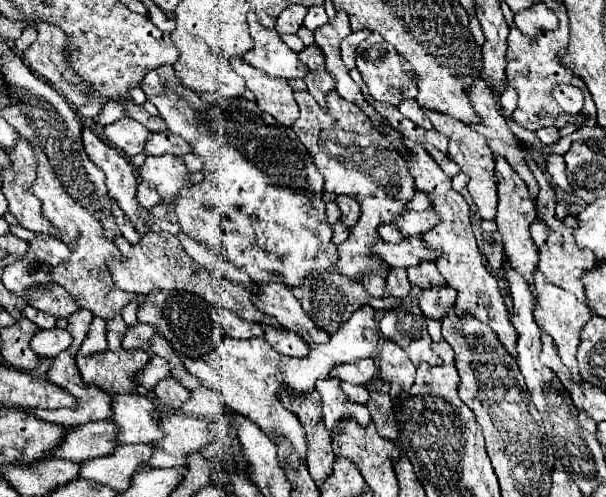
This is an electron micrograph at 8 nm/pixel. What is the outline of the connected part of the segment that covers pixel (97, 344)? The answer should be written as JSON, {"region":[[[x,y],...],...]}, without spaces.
{"region":[[[93,317],[91,329],[85,337],[85,341],[81,343],[79,351],[75,357],[85,357],[85,355],[93,355],[93,353],[103,353],[107,351],[107,341],[105,341],[105,321],[101,317]]]}

